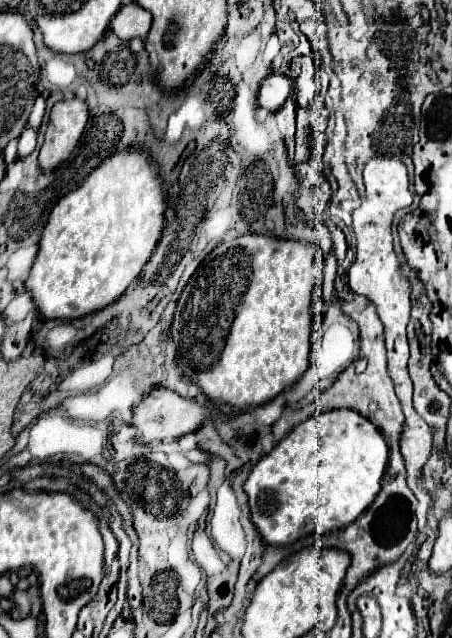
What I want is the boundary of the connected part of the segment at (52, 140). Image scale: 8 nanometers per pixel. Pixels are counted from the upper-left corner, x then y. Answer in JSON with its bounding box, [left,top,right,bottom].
[40,99,88,169]

